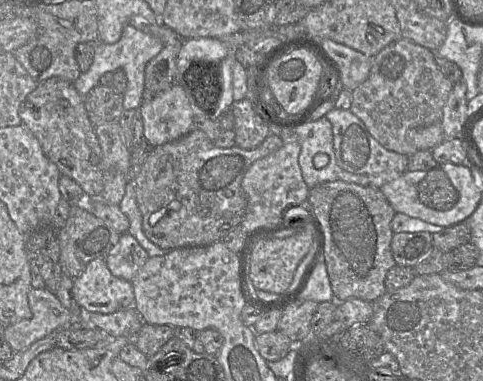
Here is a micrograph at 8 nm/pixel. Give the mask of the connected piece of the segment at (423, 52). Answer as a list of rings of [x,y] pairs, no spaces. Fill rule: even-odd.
[[[401,38],[373,56],[367,80],[351,92],[350,111],[363,122],[370,135],[385,149],[409,157],[419,150],[407,142],[407,131],[441,123],[443,107],[452,88],[453,84],[438,67],[433,51]]]

